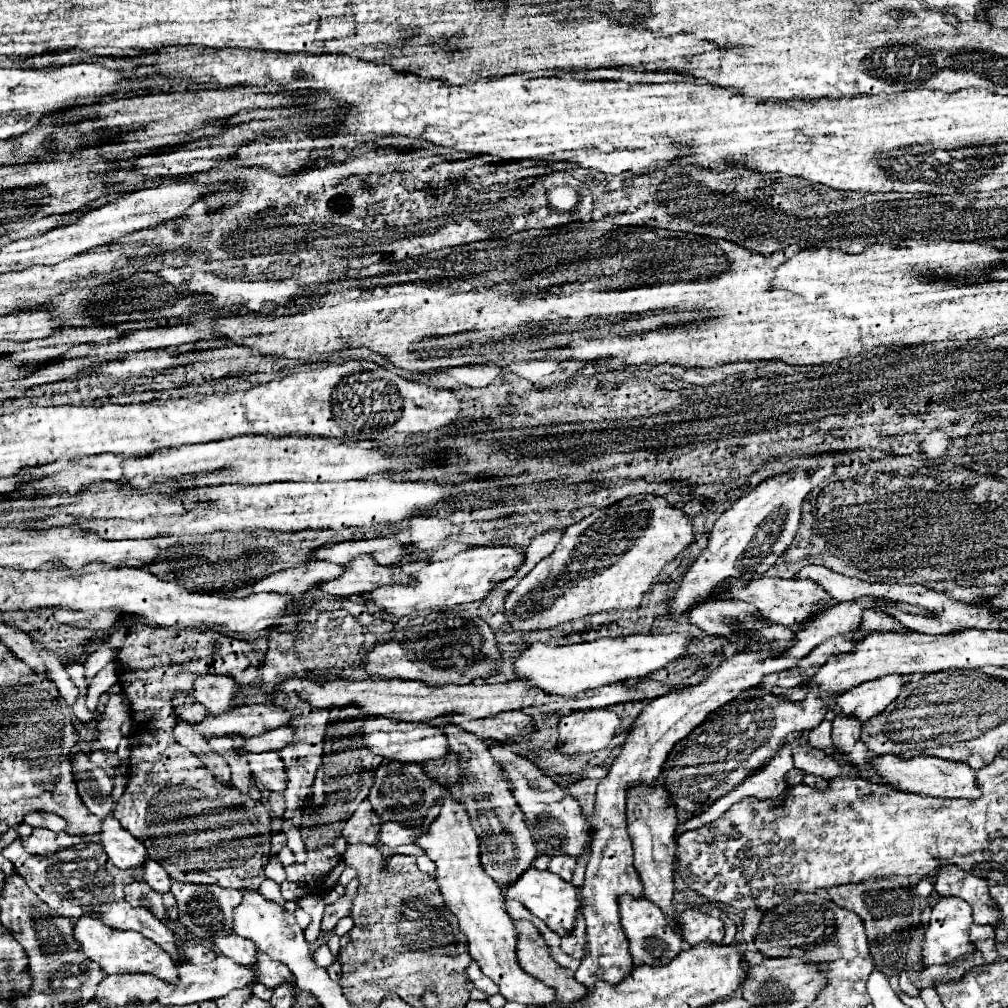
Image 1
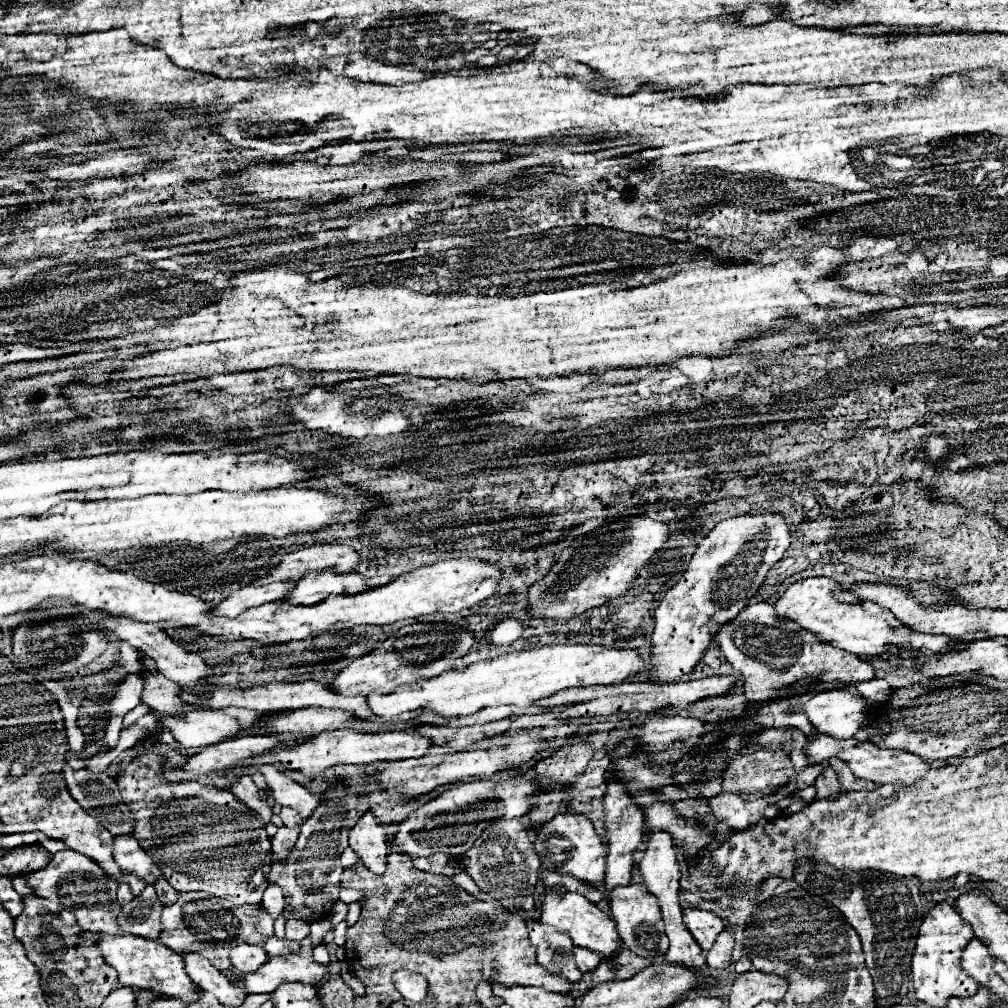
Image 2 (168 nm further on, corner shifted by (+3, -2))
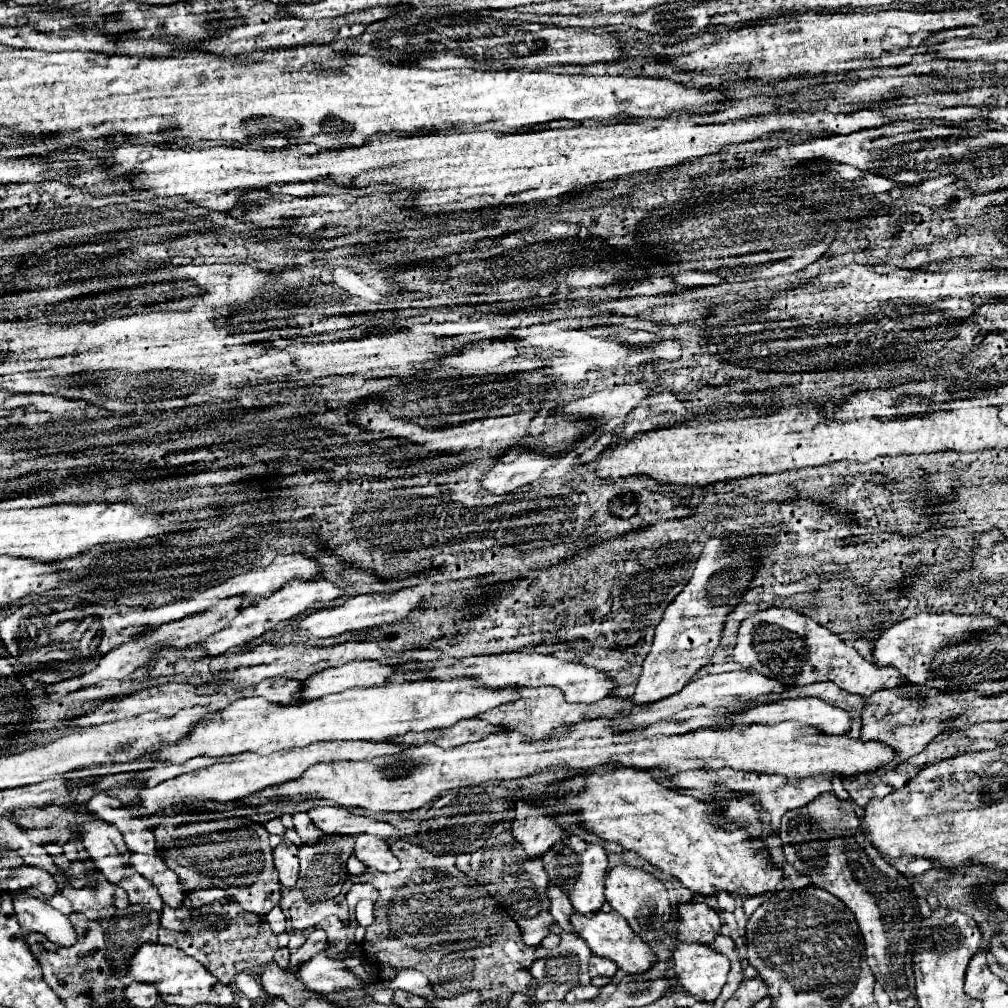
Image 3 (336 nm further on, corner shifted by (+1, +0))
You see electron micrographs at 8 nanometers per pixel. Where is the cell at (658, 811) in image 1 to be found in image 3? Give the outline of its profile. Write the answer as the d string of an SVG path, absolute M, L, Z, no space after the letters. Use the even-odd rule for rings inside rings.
M675 941L669 965L679 985L701 1001L715 1001L729 973L729 959L701 943Z

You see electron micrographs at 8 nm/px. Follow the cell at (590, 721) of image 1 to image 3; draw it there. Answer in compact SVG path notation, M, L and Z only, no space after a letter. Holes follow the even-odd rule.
M515 803L513 837L523 845L529 857L541 857L555 841L563 839L567 831L559 825L559 815L547 815L537 803ZM533 805L533 807L529 807Z

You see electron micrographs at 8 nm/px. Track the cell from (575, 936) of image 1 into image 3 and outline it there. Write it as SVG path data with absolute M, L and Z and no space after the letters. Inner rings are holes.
M591 955L589 959L589 975L591 975L591 985L603 987L609 983L609 977L613 977L617 973L617 965L613 965L613 961Z

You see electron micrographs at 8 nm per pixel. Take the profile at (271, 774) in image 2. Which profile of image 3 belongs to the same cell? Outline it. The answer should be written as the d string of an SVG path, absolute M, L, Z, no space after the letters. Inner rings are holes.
M313 805L309 809L311 821L315 827L319 827L325 833L343 833L343 835L355 835L355 833L373 833L383 839L393 837L395 827L383 821L377 821L373 817L361 817L353 815L343 807L321 807Z

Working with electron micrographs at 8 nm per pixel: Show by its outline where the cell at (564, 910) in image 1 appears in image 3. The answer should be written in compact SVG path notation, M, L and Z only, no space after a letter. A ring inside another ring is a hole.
M597 911L591 915L581 915L581 913L571 913L569 915L569 923L573 925L573 929L587 941L589 949L593 955L611 959L619 965L619 969L623 969L625 973L643 973L647 971L653 963L655 963L655 955L649 949L649 945L645 945L627 925L627 921L623 921L623 917L617 911Z

